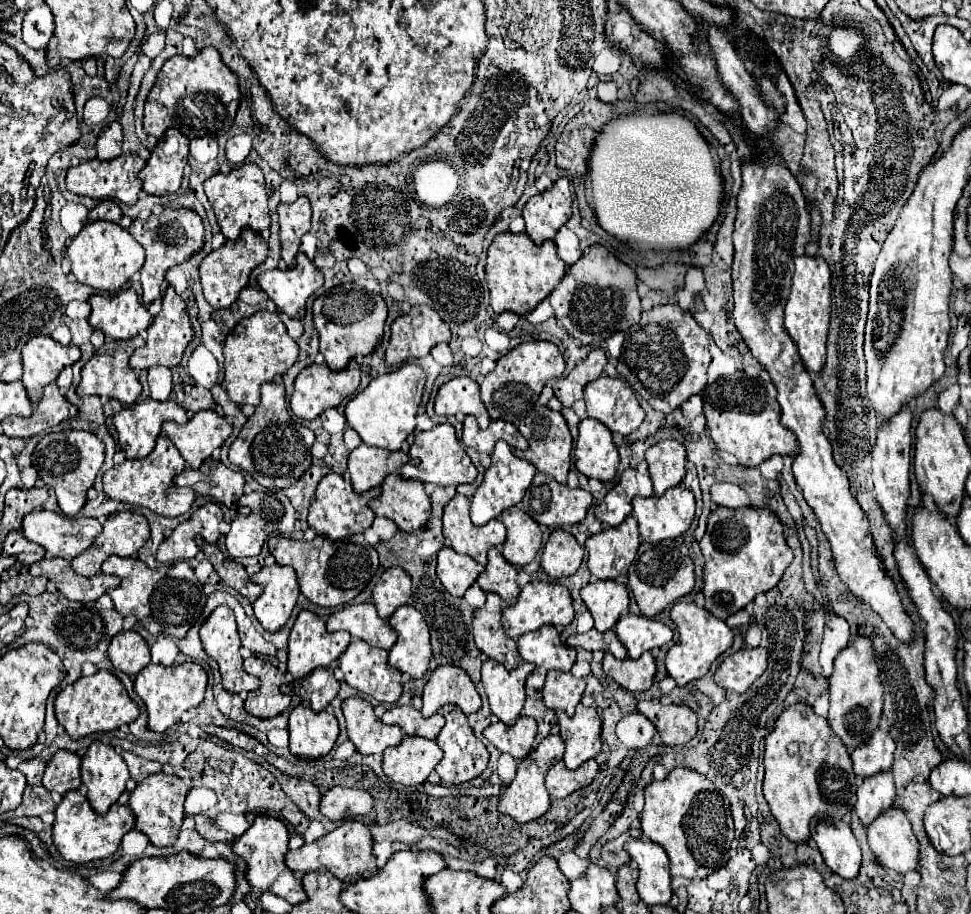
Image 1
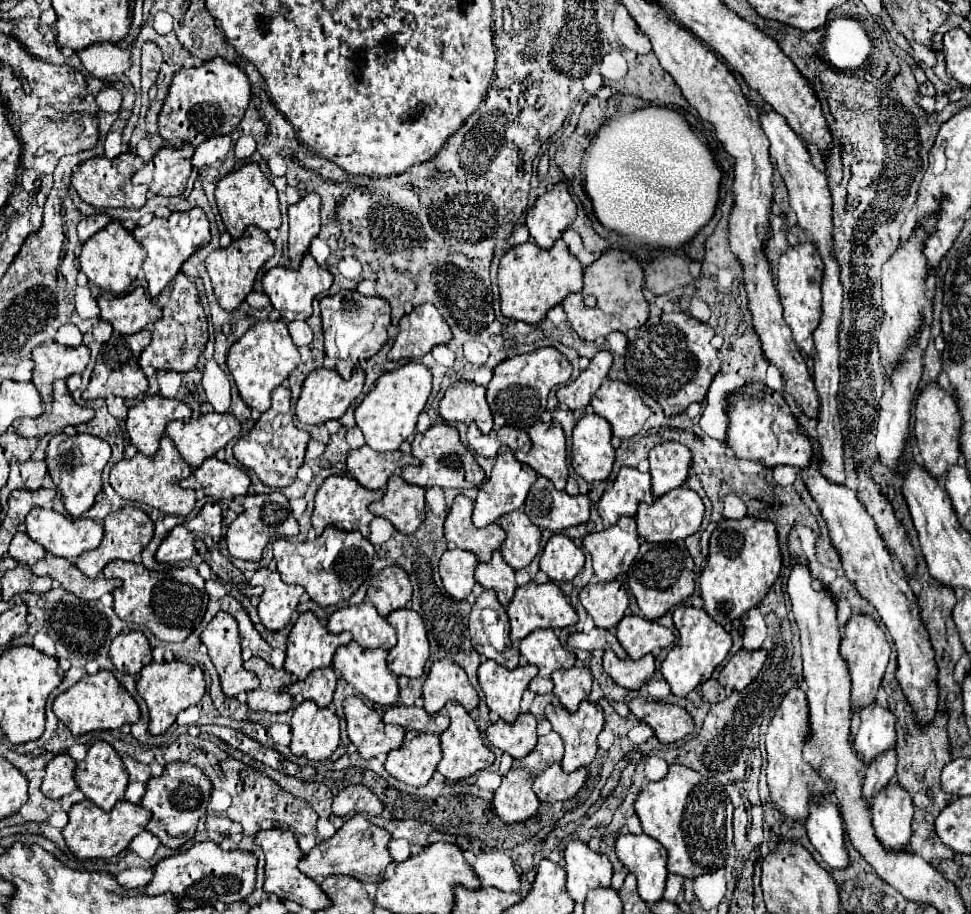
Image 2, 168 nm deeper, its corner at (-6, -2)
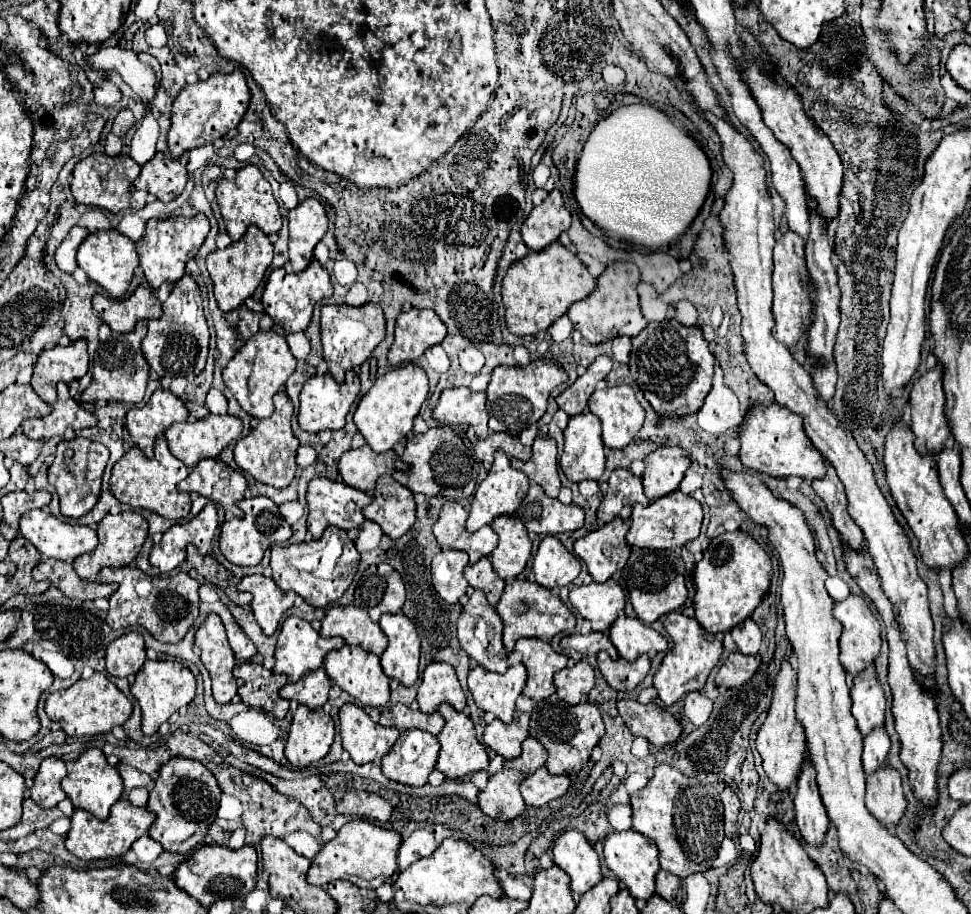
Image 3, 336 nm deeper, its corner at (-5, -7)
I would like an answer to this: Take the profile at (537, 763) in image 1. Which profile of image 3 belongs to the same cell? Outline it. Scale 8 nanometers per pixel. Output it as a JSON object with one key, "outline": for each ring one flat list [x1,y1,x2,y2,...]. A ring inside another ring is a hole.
{"outline":[[535,737,525,739,523,755,519,755,517,759,505,761,503,769,501,769,499,773,491,775,487,787,479,793,479,807,481,807,481,811,483,811,485,815,497,819,497,821,511,821,511,819,523,815,527,805,525,805,525,801,523,801,521,793,519,793,519,787,521,787,521,783,523,783,523,779,525,779,527,775,535,773,539,767,543,767,543,765,547,763,547,757,549,757,547,749,545,749,541,743,537,743]]}

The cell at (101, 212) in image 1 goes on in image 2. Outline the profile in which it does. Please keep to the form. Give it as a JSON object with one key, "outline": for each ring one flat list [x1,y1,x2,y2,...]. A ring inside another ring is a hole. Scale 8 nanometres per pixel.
{"outline":[[94,214,94,216,82,218,78,228,76,228,78,230,78,240,86,242,90,236,94,236,98,230,102,230,108,222,110,222,110,218,104,216,104,214]]}

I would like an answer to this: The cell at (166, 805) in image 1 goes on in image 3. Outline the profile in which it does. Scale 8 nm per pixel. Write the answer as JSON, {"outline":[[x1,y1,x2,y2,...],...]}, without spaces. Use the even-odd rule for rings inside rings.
{"outline":[[185,757,169,759,159,769,159,779,155,781,155,787,149,795,147,809,157,815,155,823,149,829,149,835,159,841,165,851,181,855,189,853,197,843,203,841,209,825,215,821,219,797,221,789,217,785,217,779,205,765]]}

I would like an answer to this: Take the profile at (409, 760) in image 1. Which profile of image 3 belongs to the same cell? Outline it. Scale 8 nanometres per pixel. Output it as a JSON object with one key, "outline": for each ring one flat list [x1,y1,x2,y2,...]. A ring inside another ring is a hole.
{"outline":[[409,729,403,731,393,745,393,749,383,757,381,769,383,775,391,781,423,787,435,769,439,757,439,741,435,735]]}

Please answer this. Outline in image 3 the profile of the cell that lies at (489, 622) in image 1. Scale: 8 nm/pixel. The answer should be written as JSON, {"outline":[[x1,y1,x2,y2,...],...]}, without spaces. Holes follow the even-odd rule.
{"outline":[[475,591,469,597,469,603,463,607,457,623,457,635,463,651,475,659,479,665,483,665,489,671,495,673,505,673,509,669,507,665,507,649,503,647,503,621,497,615,497,611,487,603,483,591]]}

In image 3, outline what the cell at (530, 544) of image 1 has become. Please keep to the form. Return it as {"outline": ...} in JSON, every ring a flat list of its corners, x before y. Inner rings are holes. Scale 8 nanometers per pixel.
{"outline":[[515,515,497,517,491,527,499,535,499,545,491,553,491,563,497,575,509,581,525,569,531,557,531,539,525,525]]}

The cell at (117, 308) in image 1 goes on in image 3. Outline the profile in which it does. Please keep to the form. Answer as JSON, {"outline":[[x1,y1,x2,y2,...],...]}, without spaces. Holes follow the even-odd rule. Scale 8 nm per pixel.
{"outline":[[139,285,127,299,111,299,103,295,93,297,93,309,99,313,103,323,117,333,129,333,135,329,137,321,153,319,155,305,155,293,143,285]]}

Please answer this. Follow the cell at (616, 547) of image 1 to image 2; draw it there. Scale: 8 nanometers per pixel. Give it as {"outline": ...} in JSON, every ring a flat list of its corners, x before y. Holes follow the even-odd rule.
{"outline":[[630,516,620,518,616,526,588,534,582,544,592,556,594,574,598,580,610,582,618,574,628,572,632,560,638,554,640,544,636,534,636,520]]}

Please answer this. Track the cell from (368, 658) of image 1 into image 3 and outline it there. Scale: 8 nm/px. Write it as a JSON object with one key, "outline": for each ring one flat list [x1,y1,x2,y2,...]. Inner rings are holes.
{"outline":[[343,645,337,651,331,651,325,657,325,673,339,685,343,691,347,691,351,697,355,697,361,705,371,705,371,707,383,707,389,701,389,677,383,673,379,665,379,657,373,653,367,653,359,647,353,645]]}

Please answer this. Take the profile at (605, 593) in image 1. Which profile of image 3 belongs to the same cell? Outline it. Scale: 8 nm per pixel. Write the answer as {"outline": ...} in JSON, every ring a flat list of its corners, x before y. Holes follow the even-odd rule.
{"outline":[[615,579,607,583,589,583,571,589,571,605,581,613,583,619,591,621,593,631,609,631,619,611,625,607,625,593]]}

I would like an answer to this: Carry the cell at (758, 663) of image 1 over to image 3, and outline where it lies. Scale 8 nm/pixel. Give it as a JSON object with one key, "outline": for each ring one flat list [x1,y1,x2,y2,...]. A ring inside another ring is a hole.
{"outline":[[731,653,725,665,717,673,717,685,723,685,727,689,737,689,743,683,751,681,759,665,761,665,761,655]]}

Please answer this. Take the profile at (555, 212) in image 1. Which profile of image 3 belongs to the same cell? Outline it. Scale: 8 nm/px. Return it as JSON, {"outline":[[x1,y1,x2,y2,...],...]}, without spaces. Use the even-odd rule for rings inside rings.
{"outline":[[551,191,547,199,533,207,525,223,521,225,521,239,531,251,541,251,555,243,563,231,571,225,571,213,565,209,561,191]]}

